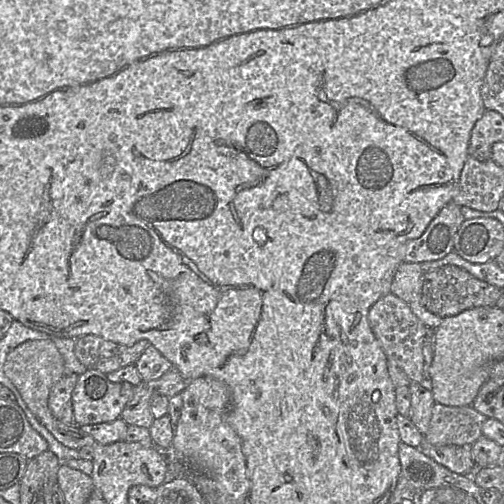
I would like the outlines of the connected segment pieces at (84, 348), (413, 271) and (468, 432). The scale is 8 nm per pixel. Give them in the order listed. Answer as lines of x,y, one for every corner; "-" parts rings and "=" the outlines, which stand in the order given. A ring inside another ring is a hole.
95,335
81,336
75,342
75,355
89,370
104,374
137,362
150,342
140,340
133,345
123,345
=
401,263
393,276
390,292
406,302
414,315
426,327
436,329
443,319
422,305
423,275
420,263
=
435,402
424,441
435,446
471,446
482,436
486,419
472,406
445,406

